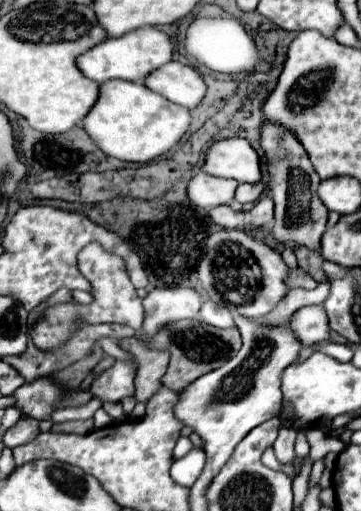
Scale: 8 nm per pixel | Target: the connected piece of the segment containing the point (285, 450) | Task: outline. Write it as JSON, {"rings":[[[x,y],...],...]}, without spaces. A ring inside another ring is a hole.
{"rings":[[[293,428],[279,430],[279,438],[273,444],[273,450],[275,450],[275,456],[279,458],[279,462],[291,462],[295,458],[295,452],[293,452],[295,438],[297,438],[297,432]]]}

